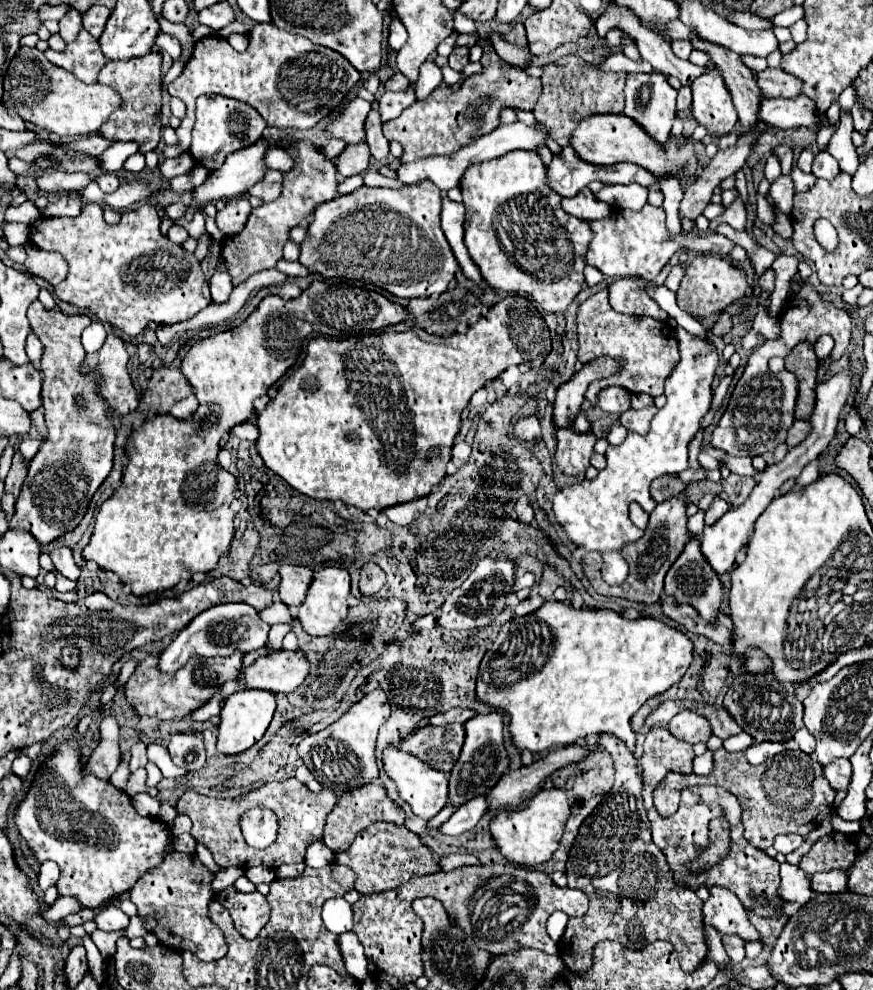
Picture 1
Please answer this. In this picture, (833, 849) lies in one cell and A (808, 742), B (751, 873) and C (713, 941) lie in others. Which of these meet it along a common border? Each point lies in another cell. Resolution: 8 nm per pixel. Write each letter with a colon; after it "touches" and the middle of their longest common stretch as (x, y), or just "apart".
A: apart
B: apart
C: apart

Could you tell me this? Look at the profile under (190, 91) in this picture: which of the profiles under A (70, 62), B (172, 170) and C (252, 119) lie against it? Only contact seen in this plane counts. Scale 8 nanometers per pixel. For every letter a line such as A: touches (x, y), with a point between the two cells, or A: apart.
A: apart
B: touches (176, 156)
C: touches (224, 96)

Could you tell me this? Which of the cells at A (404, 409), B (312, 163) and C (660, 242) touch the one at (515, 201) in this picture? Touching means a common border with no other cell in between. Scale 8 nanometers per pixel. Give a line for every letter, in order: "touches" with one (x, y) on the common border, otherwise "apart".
A: touches (534, 301)
B: apart
C: touches (588, 243)

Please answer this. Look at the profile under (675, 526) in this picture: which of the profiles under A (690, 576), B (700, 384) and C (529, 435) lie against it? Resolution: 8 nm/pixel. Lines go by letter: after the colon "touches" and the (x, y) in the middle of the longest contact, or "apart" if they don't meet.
A: touches (672, 564)
B: touches (624, 560)
C: apart

